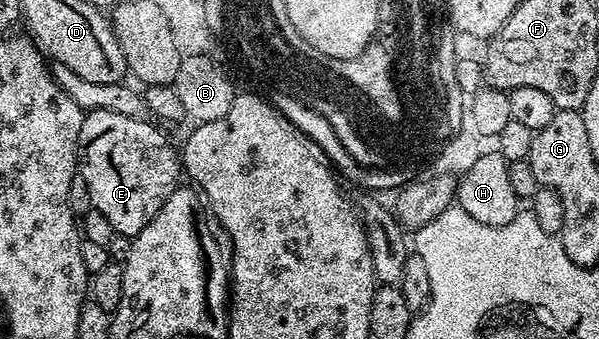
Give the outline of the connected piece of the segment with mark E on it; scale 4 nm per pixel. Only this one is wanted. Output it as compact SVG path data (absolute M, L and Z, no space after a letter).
M93 110L86 113L81 122L77 172L85 178L85 186L89 186L91 207L109 218L109 226L113 226L115 232L132 238L155 217L180 183L181 160L176 145L174 148L155 127L152 122L137 122L137 118L113 114L113 110Z

